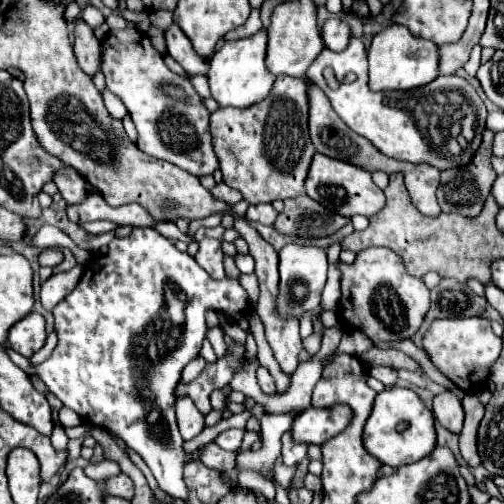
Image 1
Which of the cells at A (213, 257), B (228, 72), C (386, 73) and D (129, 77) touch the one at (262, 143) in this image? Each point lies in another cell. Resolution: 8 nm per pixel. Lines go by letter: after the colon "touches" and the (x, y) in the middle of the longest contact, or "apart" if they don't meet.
A: apart
B: touches (255, 103)
C: apart
D: touches (211, 141)

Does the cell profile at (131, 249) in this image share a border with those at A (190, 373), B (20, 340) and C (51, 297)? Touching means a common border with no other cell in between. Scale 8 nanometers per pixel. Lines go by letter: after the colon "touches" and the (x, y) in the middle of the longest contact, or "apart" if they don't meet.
A: touches (186, 366)
B: touches (17, 352)
C: touches (71, 291)

